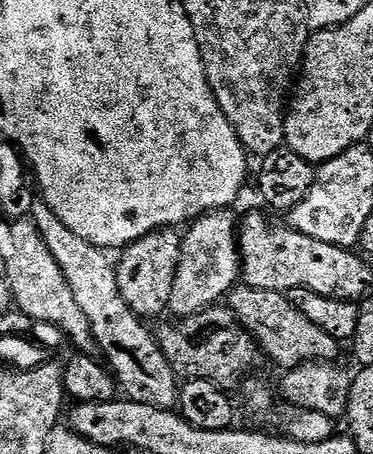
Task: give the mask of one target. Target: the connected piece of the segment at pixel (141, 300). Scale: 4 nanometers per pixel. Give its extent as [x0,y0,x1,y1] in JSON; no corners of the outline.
[115,228,182,319]

